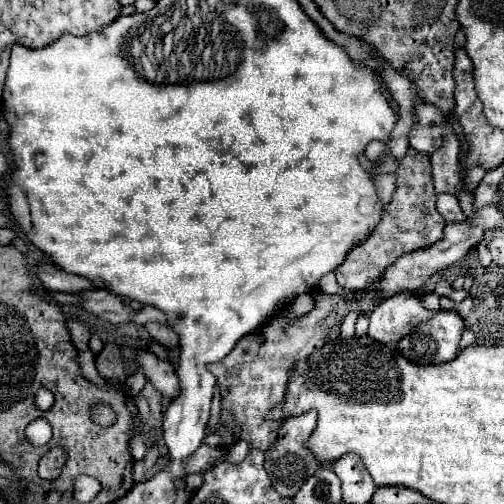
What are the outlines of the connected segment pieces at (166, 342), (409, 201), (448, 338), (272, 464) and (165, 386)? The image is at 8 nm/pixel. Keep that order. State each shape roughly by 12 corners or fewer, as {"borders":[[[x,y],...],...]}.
{"borders":[[[149,322],[151,338],[167,350],[177,348],[179,338],[169,326]],[[409,148],[381,222],[335,270],[367,290],[443,238],[431,160]],[[439,310],[399,344],[411,362],[457,356],[465,324]],[[317,412],[287,418],[265,452],[265,470],[293,498],[319,464],[303,442]],[[137,350],[135,364],[163,398],[179,396],[179,378],[167,360]]]}

